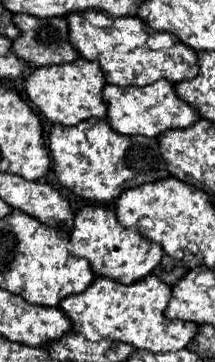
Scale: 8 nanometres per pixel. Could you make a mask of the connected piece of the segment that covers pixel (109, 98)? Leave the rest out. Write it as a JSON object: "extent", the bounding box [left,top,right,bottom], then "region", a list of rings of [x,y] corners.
{"extent":[103,81,199,137],"region":[[[155,81],[145,87],[117,87],[107,85],[103,89],[103,99],[107,103],[107,121],[123,135],[145,135],[159,137],[167,129],[185,129],[199,121],[199,111],[179,99],[175,85],[169,81]]]}

